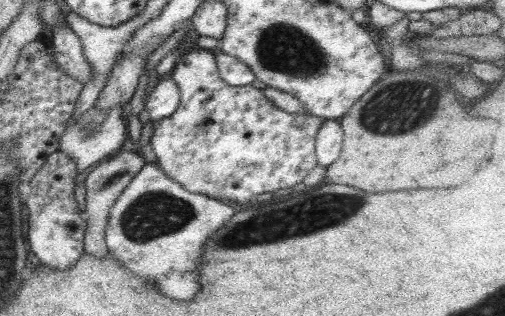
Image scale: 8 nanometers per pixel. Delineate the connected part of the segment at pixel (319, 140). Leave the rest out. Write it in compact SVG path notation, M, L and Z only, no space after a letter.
M325 119L314 136L316 164L326 168L338 158L342 146L342 127L337 119Z

